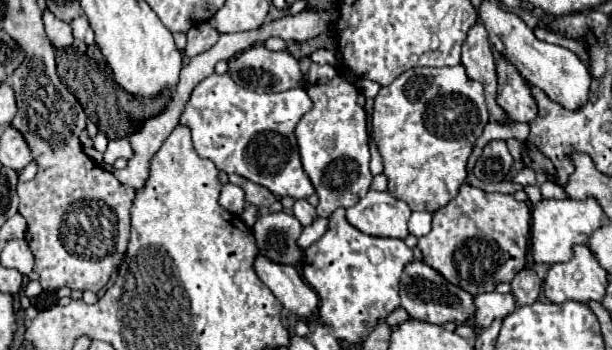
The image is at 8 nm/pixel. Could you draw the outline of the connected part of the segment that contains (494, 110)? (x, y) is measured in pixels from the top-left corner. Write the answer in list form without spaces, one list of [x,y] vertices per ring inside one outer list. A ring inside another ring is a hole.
[[[474,25],[468,31],[468,37],[462,45],[462,65],[466,67],[470,79],[480,81],[484,85],[484,97],[486,97],[490,119],[500,125],[512,125],[508,115],[496,103],[496,87],[498,87],[496,61],[490,51],[486,29],[482,25]]]

